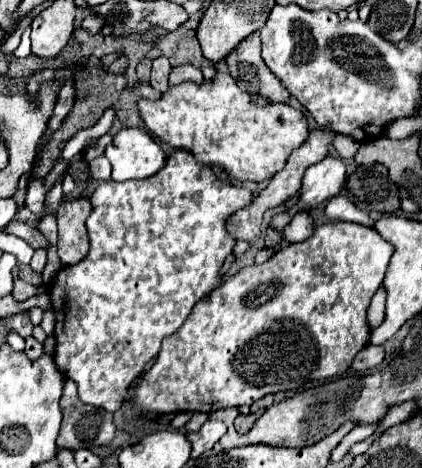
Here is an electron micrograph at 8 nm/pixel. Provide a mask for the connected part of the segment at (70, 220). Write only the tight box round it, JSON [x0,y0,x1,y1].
[55,198,91,264]

